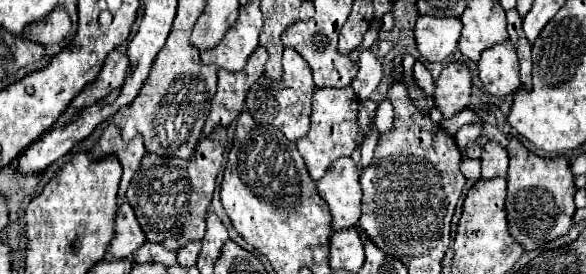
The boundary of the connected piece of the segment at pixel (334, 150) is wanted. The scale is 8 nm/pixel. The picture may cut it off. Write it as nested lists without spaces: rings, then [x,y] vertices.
[[[317,87],[313,91],[311,105],[313,105],[311,129],[309,129],[309,133],[305,137],[297,139],[295,145],[297,145],[301,157],[305,159],[307,167],[309,167],[309,175],[317,181],[317,179],[321,179],[321,175],[325,175],[325,171],[331,167],[331,163],[337,157],[351,155],[351,151],[357,145],[361,145],[363,139],[361,139],[359,127],[355,125],[357,123],[359,99],[357,99],[355,91],[351,87],[345,87],[345,89],[323,89],[323,87]]]

